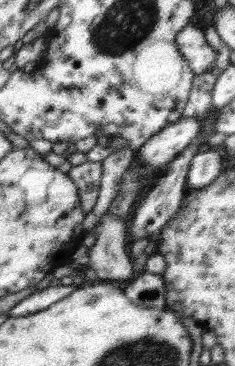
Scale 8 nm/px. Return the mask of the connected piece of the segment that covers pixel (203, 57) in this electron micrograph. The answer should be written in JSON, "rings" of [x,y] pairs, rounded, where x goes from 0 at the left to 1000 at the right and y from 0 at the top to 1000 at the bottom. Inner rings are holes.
{"rings":[[[809,66],[749,104],[770,148],[800,164],[826,199],[864,202],[915,180],[928,145],[877,109],[855,79]]]}

